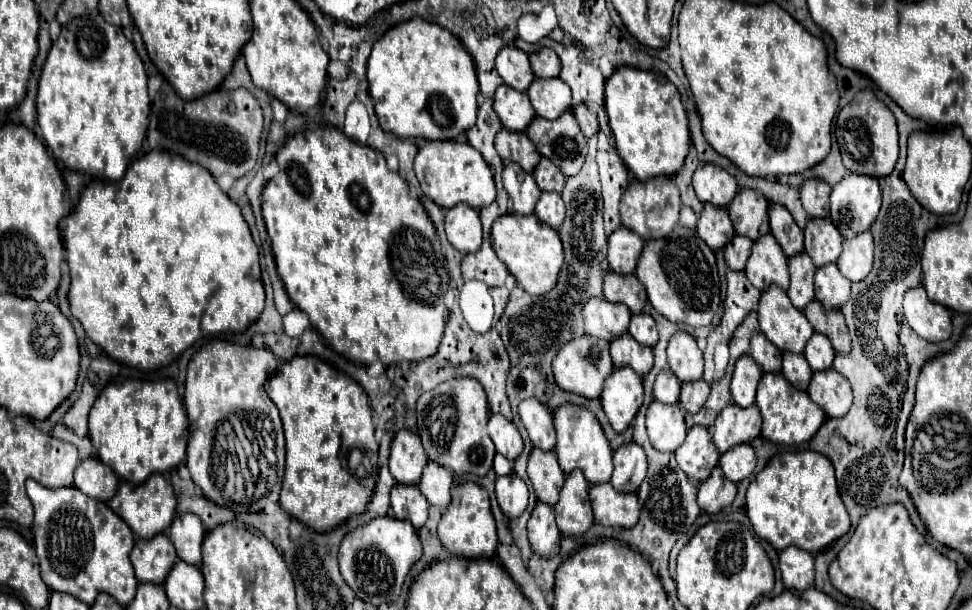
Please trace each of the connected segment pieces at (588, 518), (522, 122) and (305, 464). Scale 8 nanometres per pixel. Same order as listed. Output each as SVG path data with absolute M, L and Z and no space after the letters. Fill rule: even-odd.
M574 470L572 474L566 476L554 512L558 528L564 536L580 536L594 524L588 500L588 482L580 470Z
M498 86L494 94L494 112L498 114L504 128L512 132L524 132L526 126L536 116L532 112L532 104L524 92L514 90L512 86Z
M294 356L268 380L266 392L280 410L286 434L286 474L282 480L280 506L316 532L328 532L352 514L364 512L374 492L378 468L378 442L364 388L316 356Z

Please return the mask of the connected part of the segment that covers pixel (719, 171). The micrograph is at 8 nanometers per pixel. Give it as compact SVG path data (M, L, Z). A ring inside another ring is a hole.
M716 164L698 166L692 184L700 202L710 202L716 206L728 206L738 192L734 176Z

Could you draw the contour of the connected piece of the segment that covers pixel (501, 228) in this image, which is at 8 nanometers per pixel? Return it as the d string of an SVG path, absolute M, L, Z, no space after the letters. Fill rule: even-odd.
M514 212L498 216L492 224L492 240L492 248L498 254L498 258L508 266L510 274L528 294L540 296L556 286L556 276L564 262L562 242L558 232L544 224L538 216L520 216Z

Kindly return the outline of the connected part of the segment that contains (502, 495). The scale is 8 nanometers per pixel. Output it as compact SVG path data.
M506 474L496 480L496 500L508 518L516 518L528 504L528 488L520 476Z

